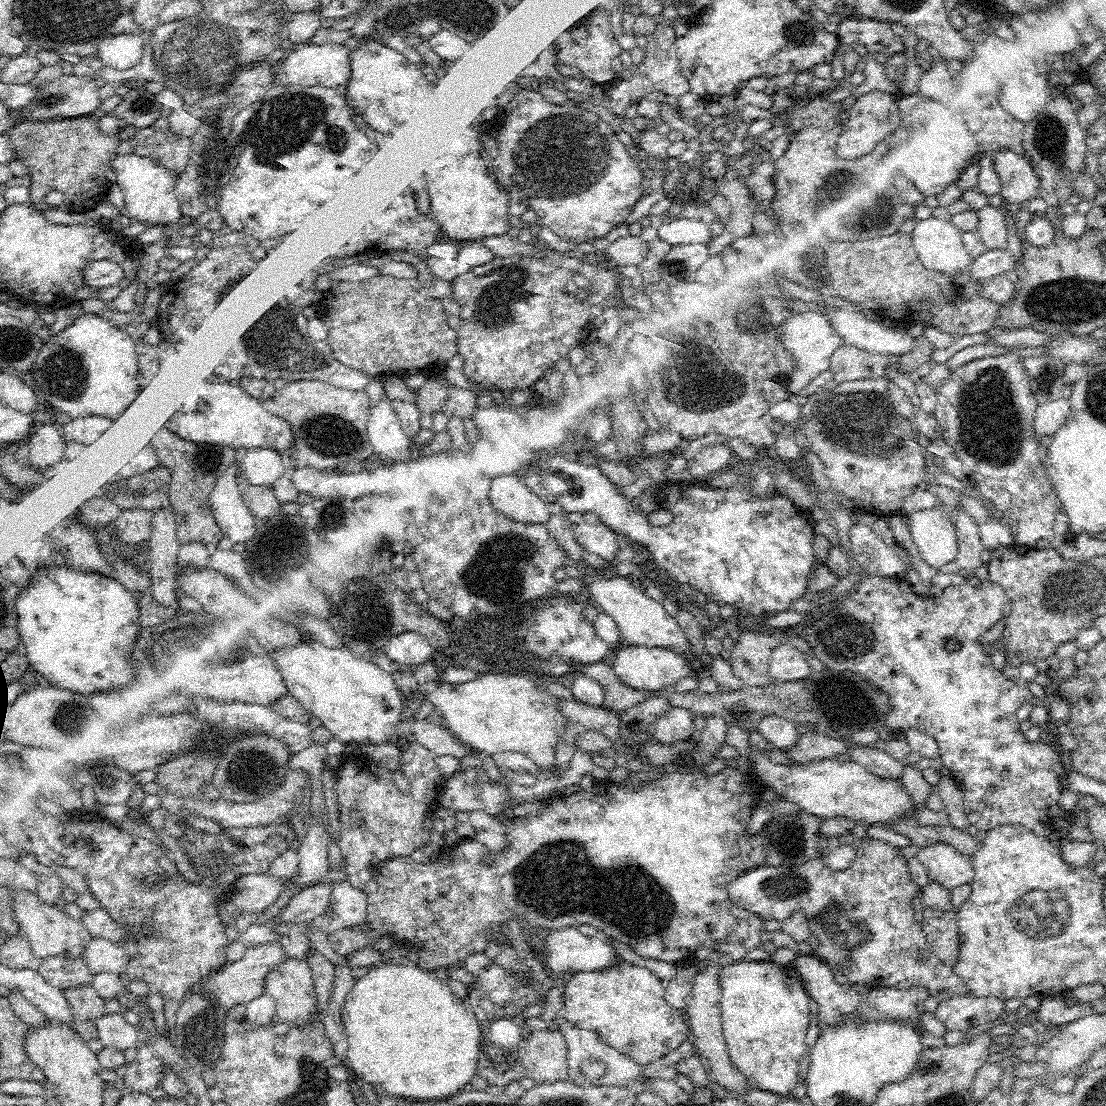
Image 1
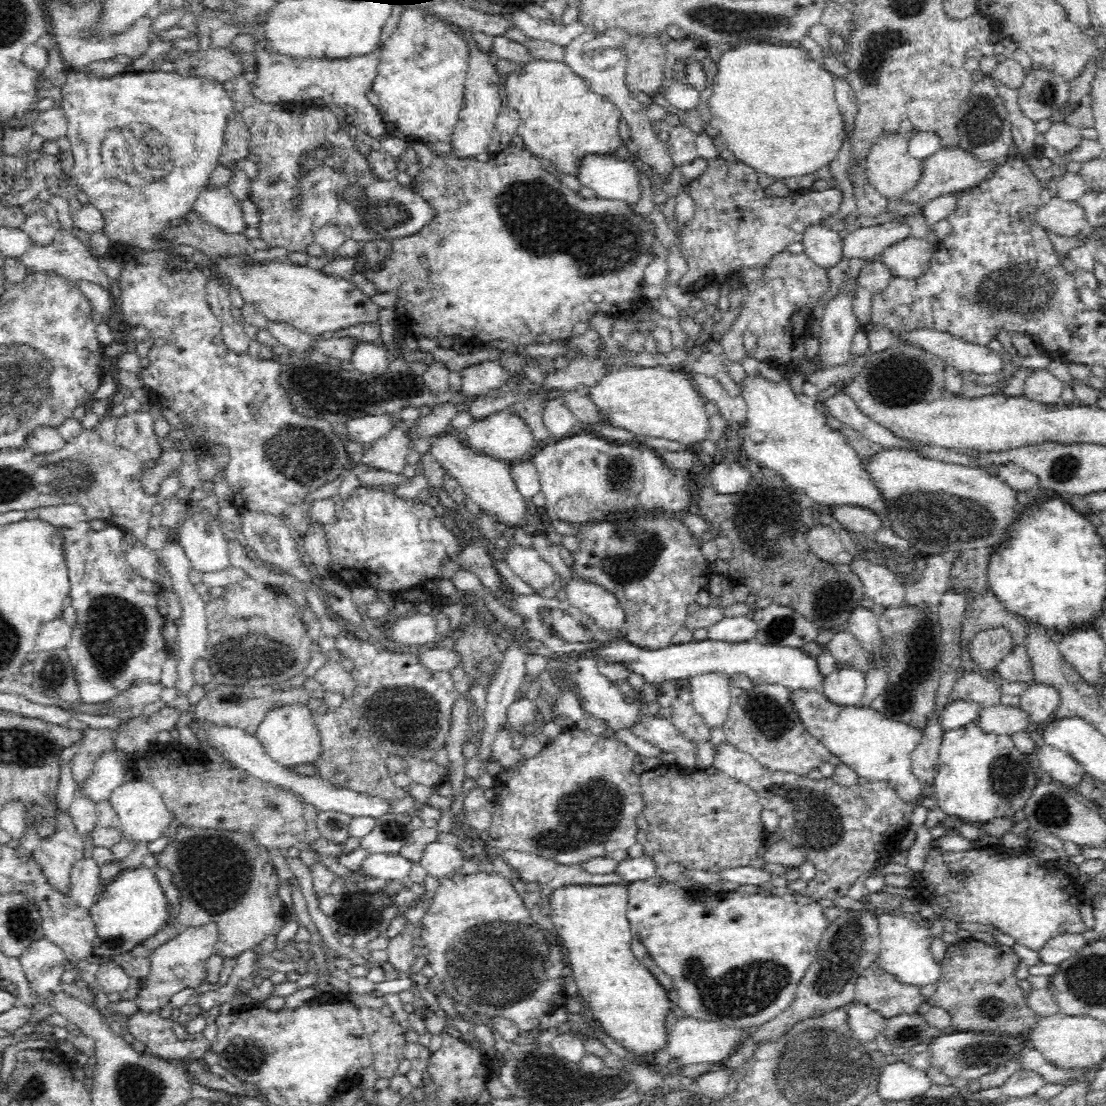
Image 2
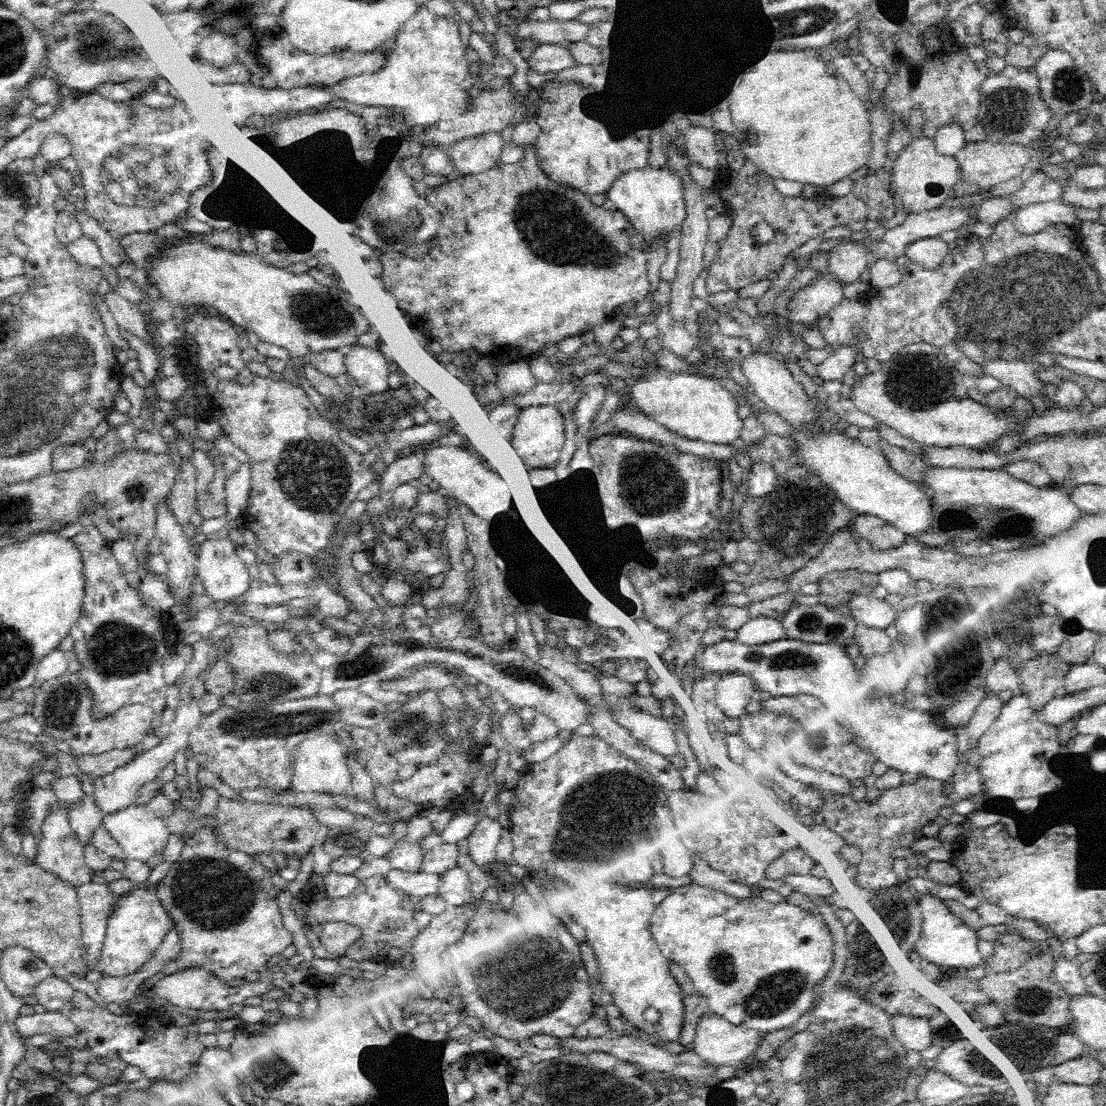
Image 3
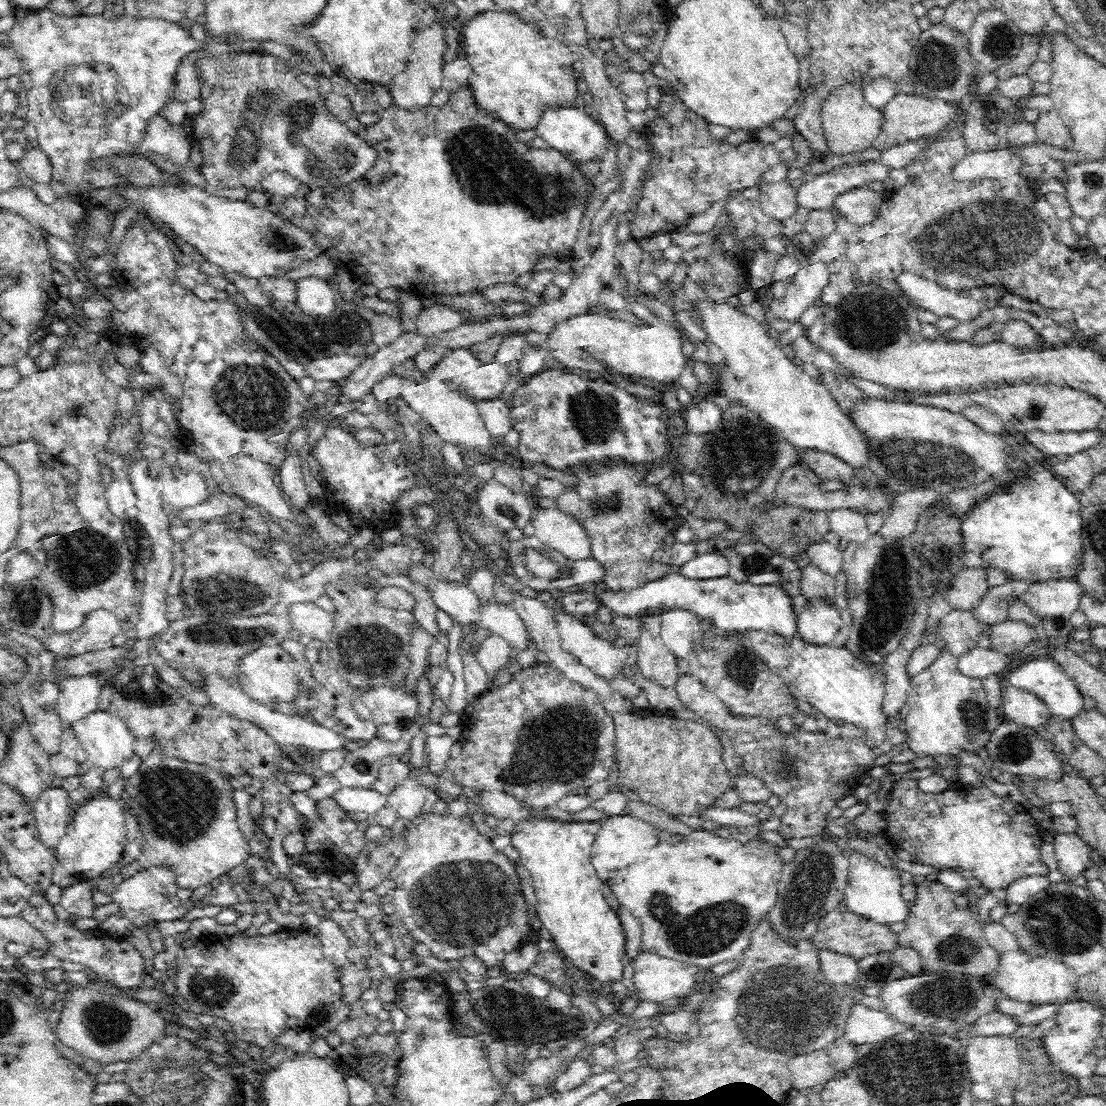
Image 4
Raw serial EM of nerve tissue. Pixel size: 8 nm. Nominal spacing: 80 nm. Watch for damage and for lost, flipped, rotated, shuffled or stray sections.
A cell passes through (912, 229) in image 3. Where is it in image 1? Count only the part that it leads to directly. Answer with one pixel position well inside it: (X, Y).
(312, 901)

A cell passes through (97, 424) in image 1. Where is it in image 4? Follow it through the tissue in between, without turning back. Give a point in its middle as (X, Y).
(980, 663)

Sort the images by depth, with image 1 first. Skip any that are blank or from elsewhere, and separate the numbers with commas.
1, 2, 4, 3

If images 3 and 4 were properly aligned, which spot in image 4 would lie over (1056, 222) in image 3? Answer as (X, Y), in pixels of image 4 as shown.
(988, 173)

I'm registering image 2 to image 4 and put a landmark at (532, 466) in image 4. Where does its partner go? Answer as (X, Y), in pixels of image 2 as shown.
(561, 527)

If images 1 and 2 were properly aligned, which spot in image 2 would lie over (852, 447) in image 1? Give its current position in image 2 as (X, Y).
(267, 636)

